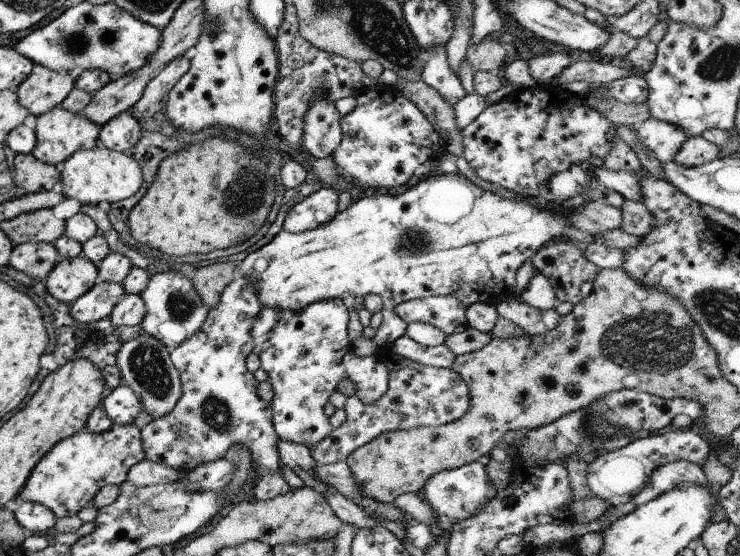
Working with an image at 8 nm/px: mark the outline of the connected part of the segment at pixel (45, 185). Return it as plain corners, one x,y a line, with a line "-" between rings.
17,154
10,172
12,184
22,188
25,194
56,189
59,174
52,165
39,163
31,154

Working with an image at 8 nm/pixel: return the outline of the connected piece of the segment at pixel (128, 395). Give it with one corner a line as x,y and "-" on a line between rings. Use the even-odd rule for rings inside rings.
122,384
102,400
101,406
115,425
131,425
142,410
139,398

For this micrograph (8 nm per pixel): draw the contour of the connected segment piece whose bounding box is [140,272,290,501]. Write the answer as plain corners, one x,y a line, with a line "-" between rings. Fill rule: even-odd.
236,272
234,280
227,284
219,298
219,303
208,310
206,318
189,339
182,341
171,353
171,365
178,373
180,396
175,407
164,416
155,418
140,430
145,459
151,463
172,467
175,470
191,470
226,455
229,444
244,445
256,466
256,476
252,485
256,500
275,499
290,492
290,487
279,473
276,443
279,439
273,431
270,404
256,396
257,383
245,365
246,357
252,352
253,344
249,330
252,319
262,308
254,284

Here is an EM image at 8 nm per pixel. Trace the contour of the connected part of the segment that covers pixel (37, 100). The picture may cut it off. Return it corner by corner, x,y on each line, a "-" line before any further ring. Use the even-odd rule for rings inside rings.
35,64
27,78
14,90
17,103
34,117
49,113
74,88
73,80
73,74
54,72

